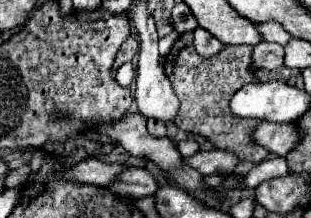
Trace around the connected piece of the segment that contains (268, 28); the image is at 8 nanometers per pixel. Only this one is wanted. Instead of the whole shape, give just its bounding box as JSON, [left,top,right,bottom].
[258,21,292,47]

